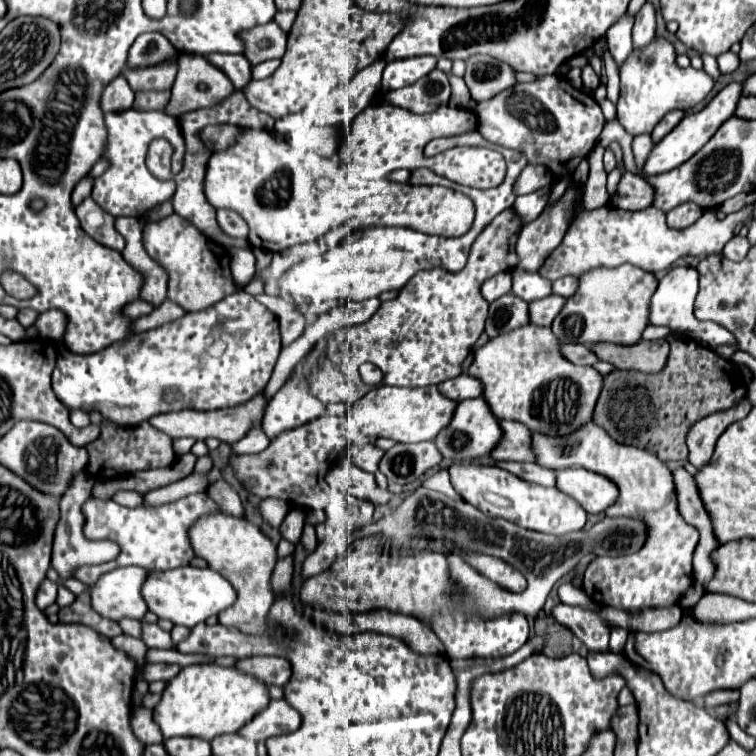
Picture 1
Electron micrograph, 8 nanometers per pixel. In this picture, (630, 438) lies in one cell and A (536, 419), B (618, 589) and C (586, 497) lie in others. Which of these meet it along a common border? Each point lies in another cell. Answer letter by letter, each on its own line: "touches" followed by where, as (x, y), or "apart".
A: touches (597, 399)
B: touches (627, 444)
C: apart

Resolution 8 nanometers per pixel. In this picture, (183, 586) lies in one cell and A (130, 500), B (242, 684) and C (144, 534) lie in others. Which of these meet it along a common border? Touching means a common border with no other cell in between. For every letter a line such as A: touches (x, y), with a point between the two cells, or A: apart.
A: apart
B: apart
C: touches (168, 569)

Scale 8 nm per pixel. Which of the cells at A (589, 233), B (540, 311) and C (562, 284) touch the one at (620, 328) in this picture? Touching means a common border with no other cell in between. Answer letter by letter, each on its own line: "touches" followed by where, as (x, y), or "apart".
A: touches (618, 266)
B: touches (558, 312)
C: touches (575, 289)

